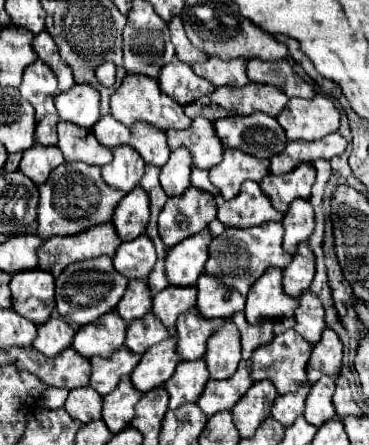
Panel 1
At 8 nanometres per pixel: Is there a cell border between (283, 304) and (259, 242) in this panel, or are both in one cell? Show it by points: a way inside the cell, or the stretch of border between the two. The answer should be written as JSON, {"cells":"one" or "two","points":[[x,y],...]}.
{"cells":"two","points":[[245,297],[248,295],[253,283],[256,283],[257,279],[260,279],[261,275],[264,275],[268,268],[276,267],[278,270],[282,270]]}

